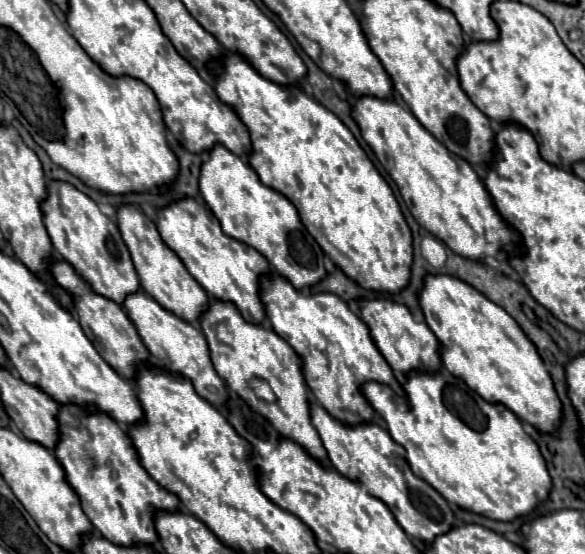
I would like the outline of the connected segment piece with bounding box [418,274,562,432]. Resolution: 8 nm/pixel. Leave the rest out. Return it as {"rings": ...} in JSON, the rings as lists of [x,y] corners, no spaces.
{"rings":[[[426,274],[418,304],[428,328],[438,338],[440,358],[448,372],[462,378],[486,402],[508,406],[518,418],[536,426],[540,432],[552,432],[556,428],[562,404],[552,380],[544,370],[536,346],[532,346],[506,310],[488,300],[474,286],[448,274]]]}

